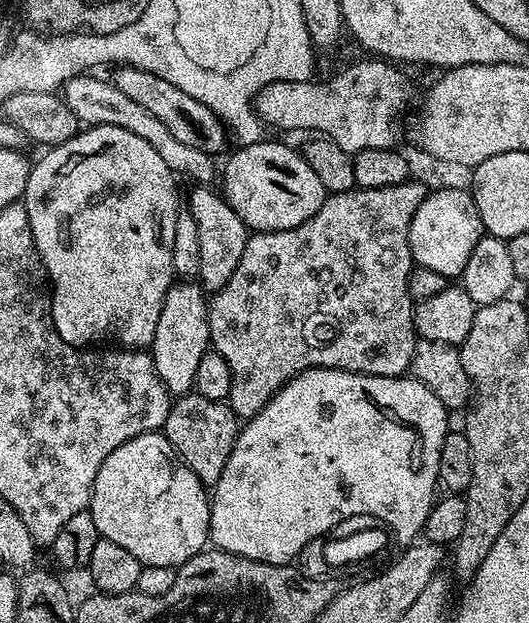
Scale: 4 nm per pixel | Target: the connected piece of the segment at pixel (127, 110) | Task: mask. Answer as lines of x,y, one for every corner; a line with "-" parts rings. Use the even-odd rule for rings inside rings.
94,74
80,75
70,79
62,87
62,97
64,102
72,112
80,119
81,123
88,126
110,126
125,128
128,132
140,136
161,156
166,166
175,174
187,174
191,181
199,185
213,185
215,178
218,178
218,164
211,155
202,152
200,149
190,148
188,144
183,144
182,140
177,140
170,133
170,128
162,123
158,117
153,116
146,108
139,106
131,100
130,96
123,95
121,91
110,80
94,77

